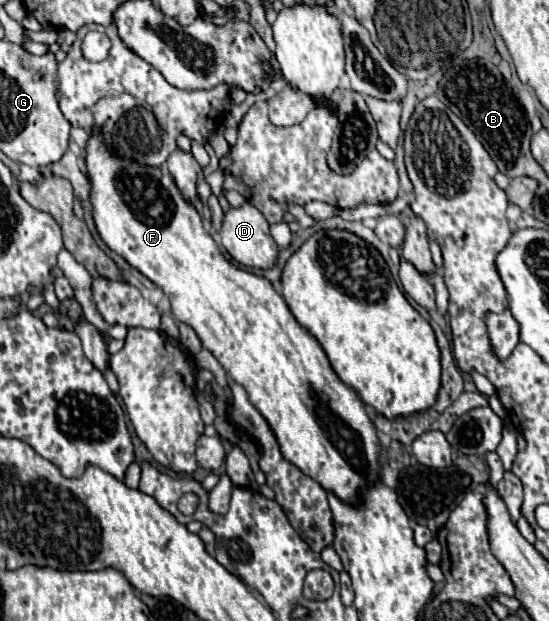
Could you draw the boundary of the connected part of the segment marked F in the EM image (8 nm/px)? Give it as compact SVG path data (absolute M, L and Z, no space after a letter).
M92 126L88 132L86 174L90 178L92 218L106 246L162 288L170 300L174 318L192 326L202 346L210 350L226 374L248 392L250 402L274 430L284 458L340 500L356 502L360 488L374 484L380 476L380 442L376 428L358 394L336 376L318 340L296 322L270 280L230 264L214 238L204 230L202 216L182 198L172 174L112 152L104 142L102 126Z

